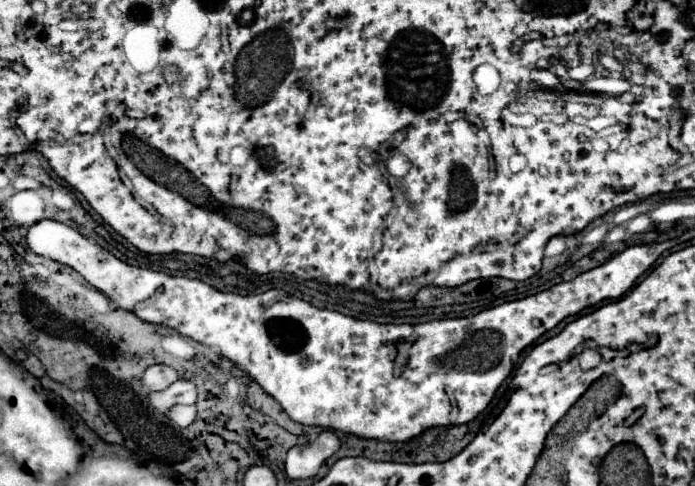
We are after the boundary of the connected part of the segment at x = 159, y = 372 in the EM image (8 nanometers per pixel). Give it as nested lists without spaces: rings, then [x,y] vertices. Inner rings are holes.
[[[151,365],[143,373],[143,383],[147,385],[147,391],[163,391],[177,379],[179,379],[177,371],[171,369],[169,365]]]

